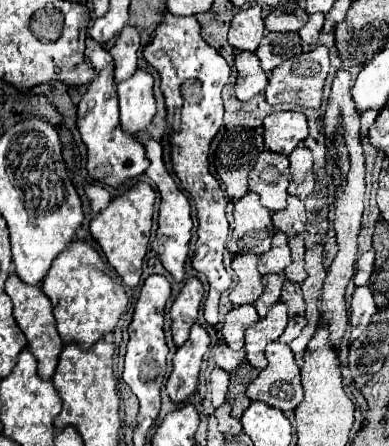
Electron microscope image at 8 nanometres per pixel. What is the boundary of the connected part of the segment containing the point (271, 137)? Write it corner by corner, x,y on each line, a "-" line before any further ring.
274,112
264,118
264,144
278,154
290,154
308,136
302,112

